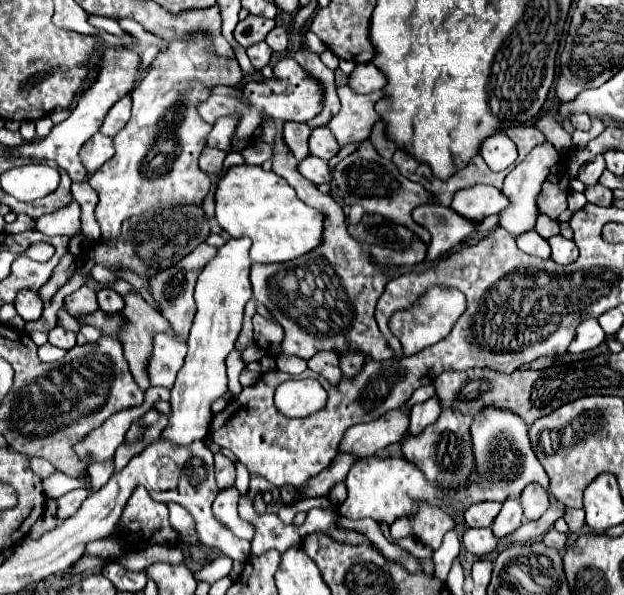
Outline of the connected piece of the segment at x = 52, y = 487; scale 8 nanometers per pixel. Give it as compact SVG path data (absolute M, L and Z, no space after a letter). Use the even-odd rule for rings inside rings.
M56 471L56 473L42 479L42 487L44 487L46 497L62 497L64 493L68 493L68 491L72 491L76 487L84 487L84 485L78 483L78 479L68 477L62 471Z

